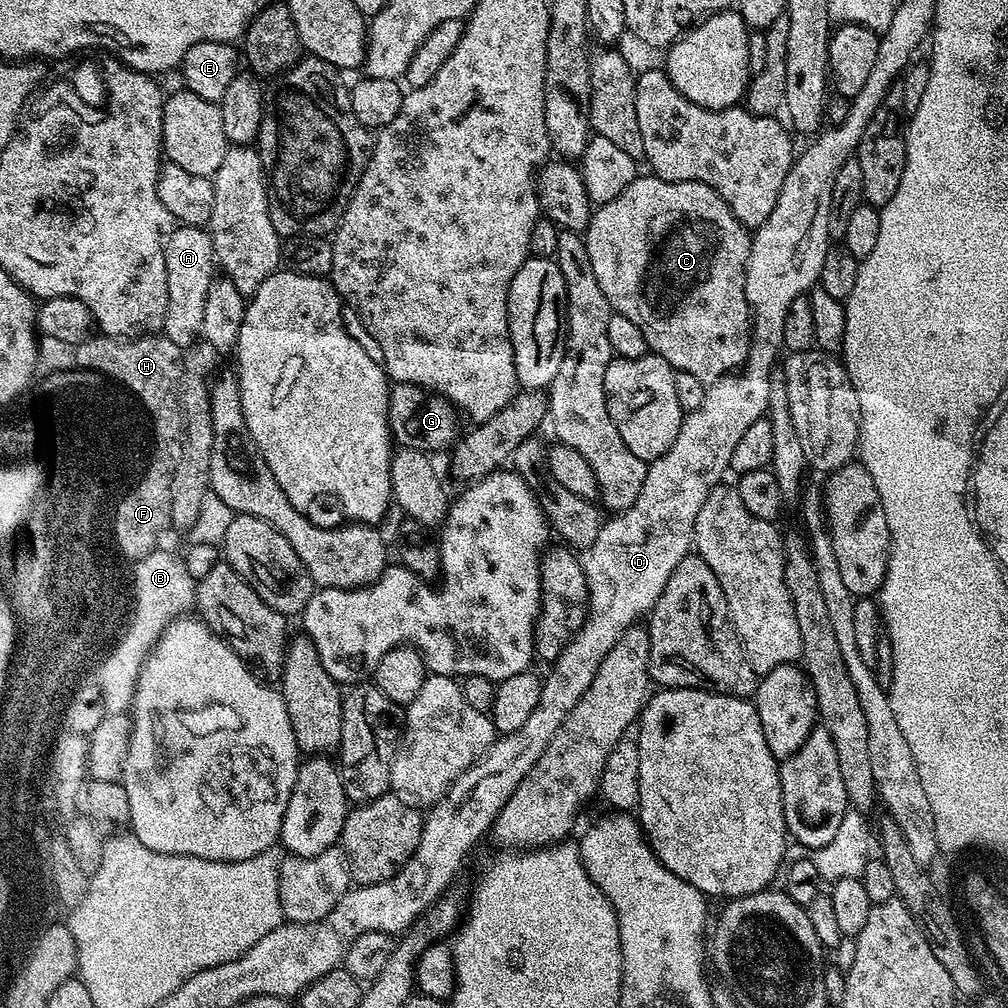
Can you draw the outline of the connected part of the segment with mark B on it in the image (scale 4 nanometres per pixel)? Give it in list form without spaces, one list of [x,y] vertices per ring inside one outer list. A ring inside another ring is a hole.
[[[155,550],[141,560],[136,561],[136,600],[139,609],[136,611],[136,621],[132,624],[128,637],[116,652],[116,666],[118,660],[126,664],[126,694],[130,688],[130,698],[124,698],[124,704],[131,709],[132,699],[136,693],[136,683],[148,655],[152,653],[160,635],[168,629],[173,620],[183,617],[187,608],[193,607],[196,599],[196,581],[190,578],[190,570],[186,570],[183,555],[172,552]]]

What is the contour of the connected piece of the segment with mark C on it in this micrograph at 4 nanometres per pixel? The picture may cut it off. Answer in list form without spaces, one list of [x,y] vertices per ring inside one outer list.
[[[655,174],[647,175],[637,175],[636,180],[630,182],[630,186],[622,190],[622,194],[618,194],[618,198],[599,205],[593,211],[583,233],[584,245],[590,254],[590,262],[594,265],[598,286],[602,286],[602,294],[606,294],[606,302],[610,302],[613,313],[630,318],[630,322],[634,322],[634,326],[642,330],[642,338],[646,338],[649,349],[655,355],[666,358],[672,369],[694,374],[694,378],[698,378],[707,386],[725,374],[737,371],[748,357],[748,343],[752,341],[752,314],[746,302],[746,266],[752,238],[749,229],[745,228],[742,222],[738,222],[738,218],[734,218],[730,206],[726,206],[724,199],[710,186],[693,180],[663,180]]]

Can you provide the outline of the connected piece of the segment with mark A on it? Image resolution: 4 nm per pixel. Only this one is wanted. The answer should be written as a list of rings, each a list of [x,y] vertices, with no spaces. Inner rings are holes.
[[[194,224],[177,226],[166,242],[164,253],[168,305],[163,335],[180,349],[187,350],[201,339],[202,314],[206,314],[206,294],[210,294],[210,286],[218,272],[212,233]]]

